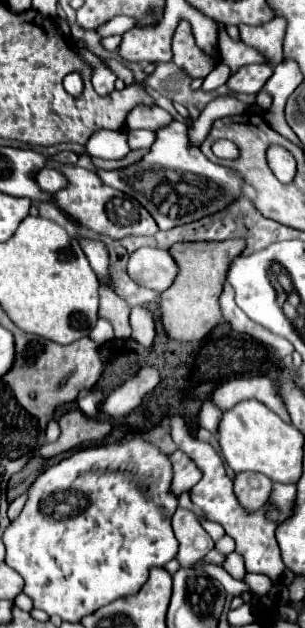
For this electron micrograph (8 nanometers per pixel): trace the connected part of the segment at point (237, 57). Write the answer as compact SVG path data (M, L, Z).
M217 22L219 26L219 53L221 53L221 61L227 63L227 67L231 69L231 75L235 75L239 71L239 67L249 65L249 63L269 63L267 57L263 53L259 53L253 47L247 47L241 41L231 39L225 31L225 25Z

